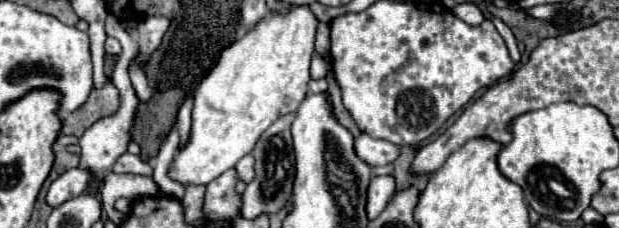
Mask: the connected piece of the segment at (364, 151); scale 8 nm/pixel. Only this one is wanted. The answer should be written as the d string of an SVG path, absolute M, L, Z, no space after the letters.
M362 133L354 143L356 155L366 161L372 167L390 165L400 157L400 147L394 143L388 143L384 139L372 139L370 135Z

